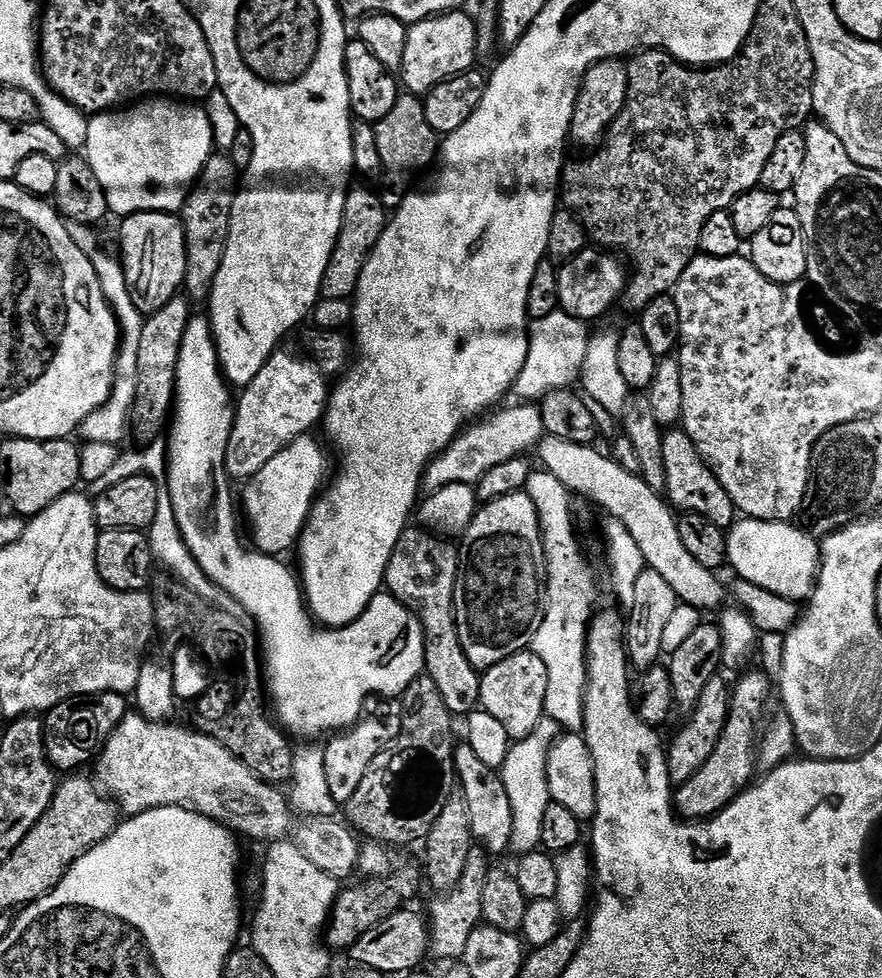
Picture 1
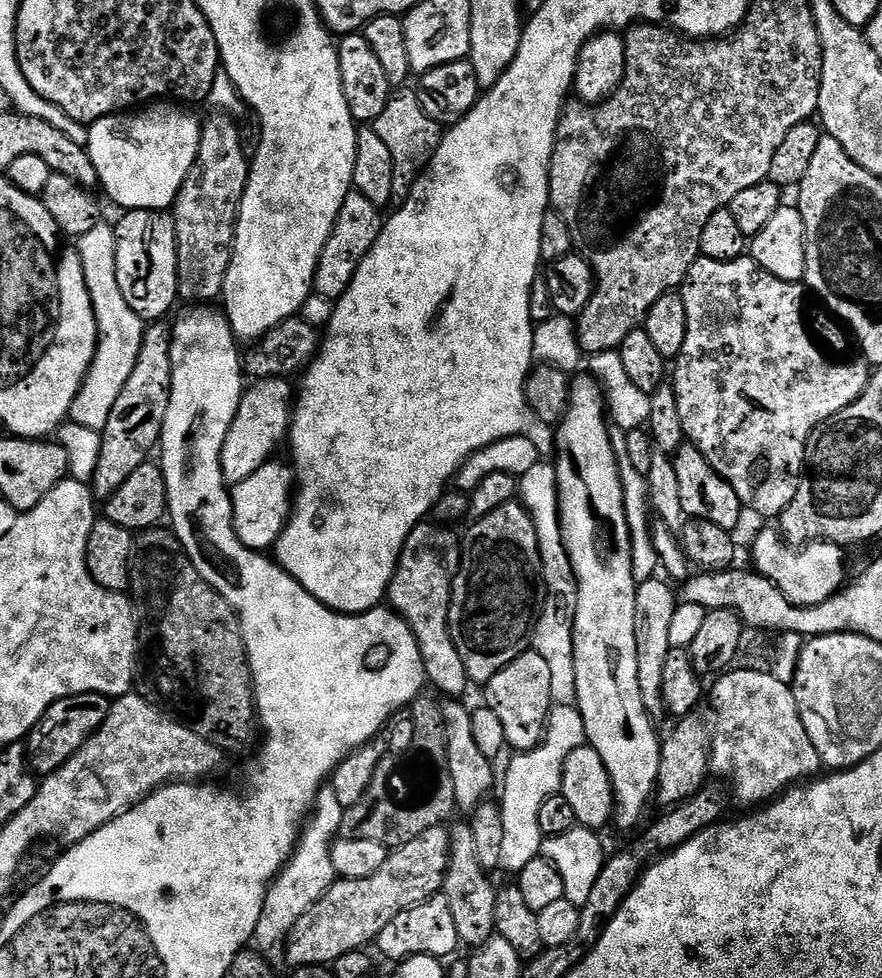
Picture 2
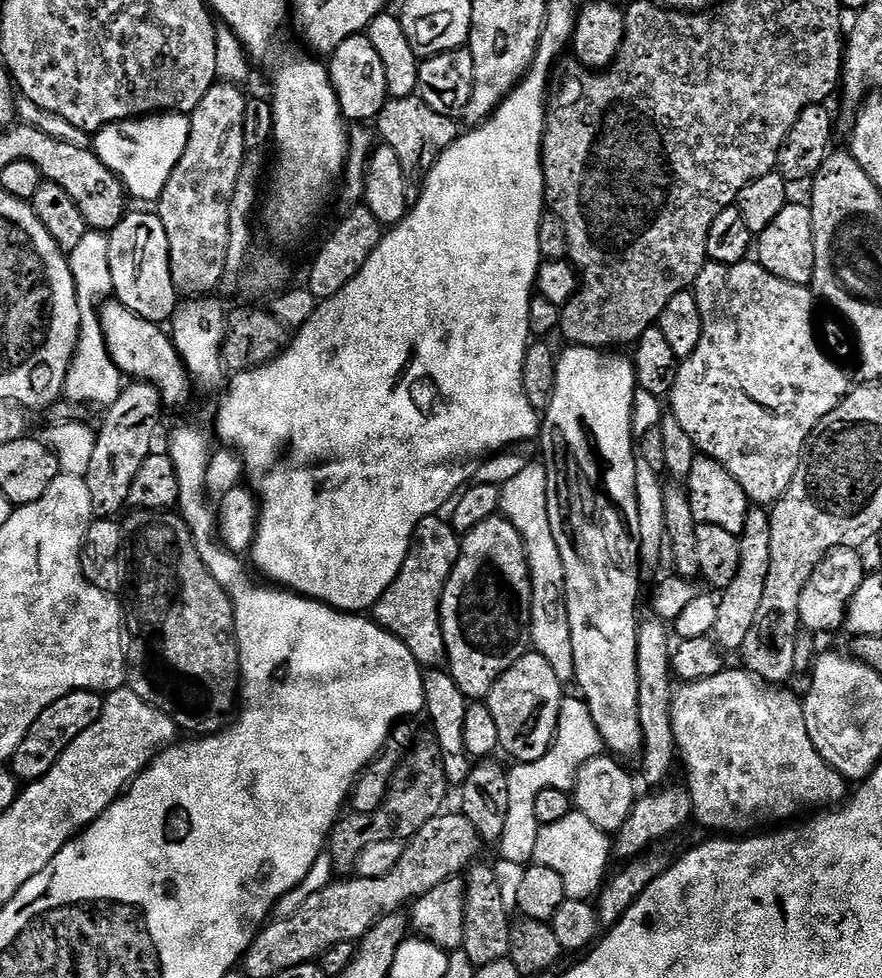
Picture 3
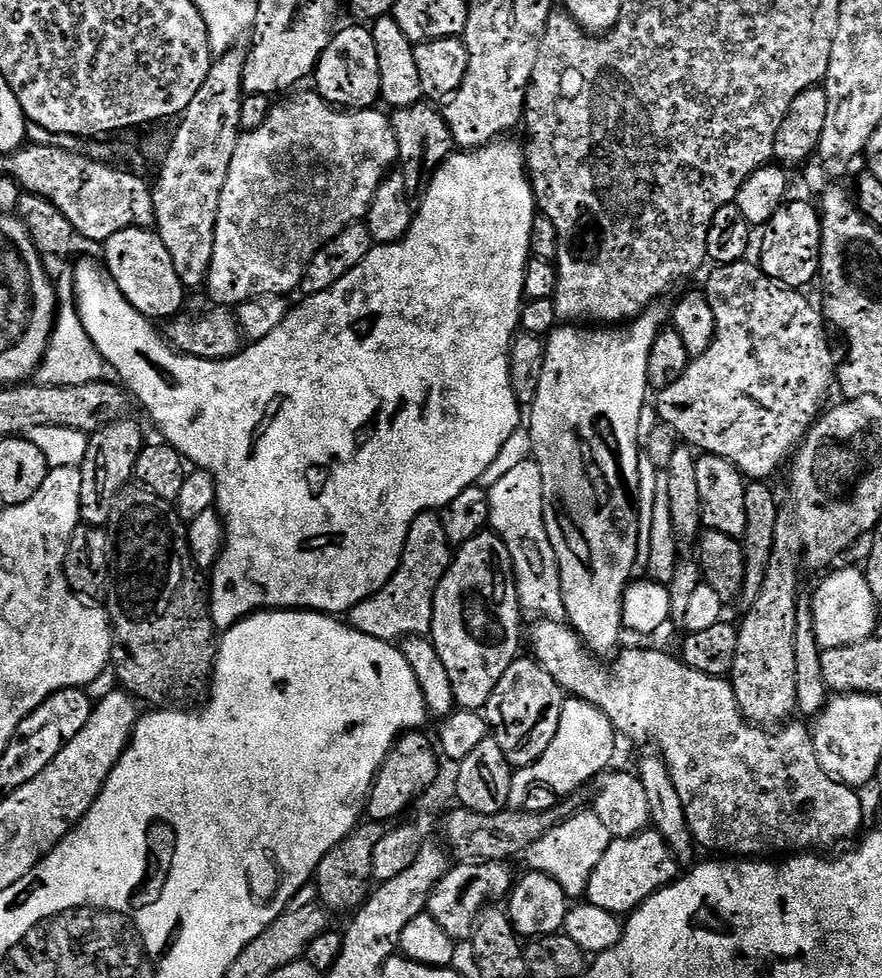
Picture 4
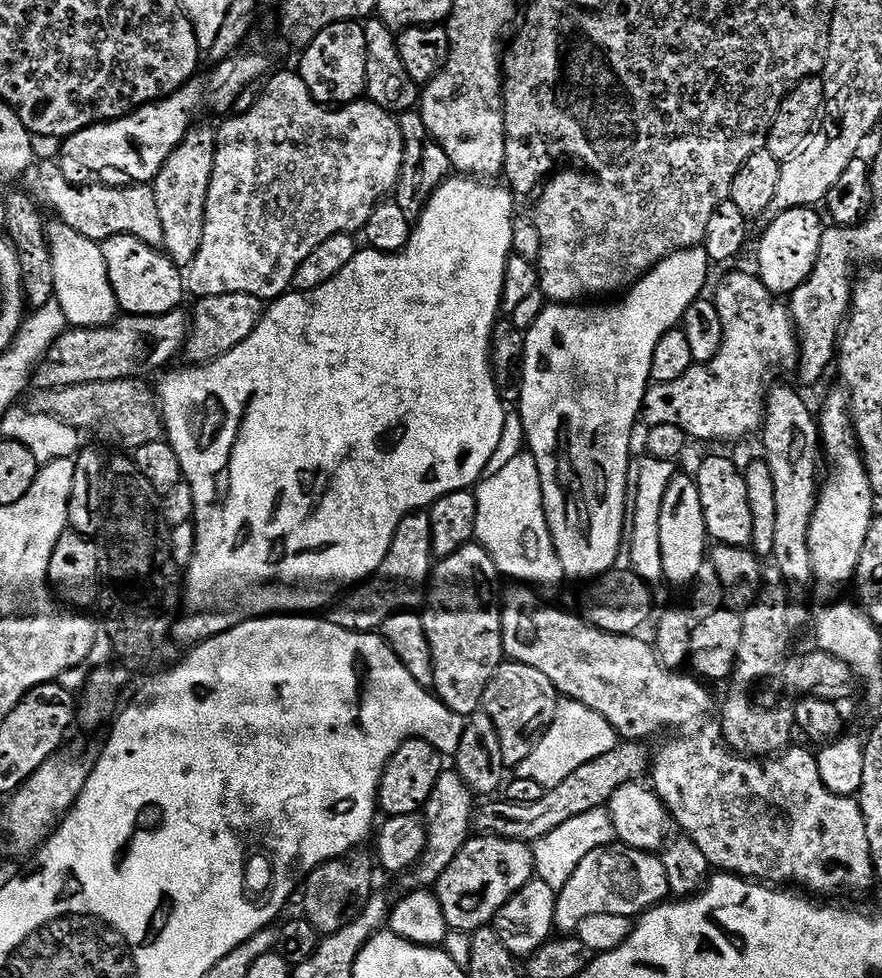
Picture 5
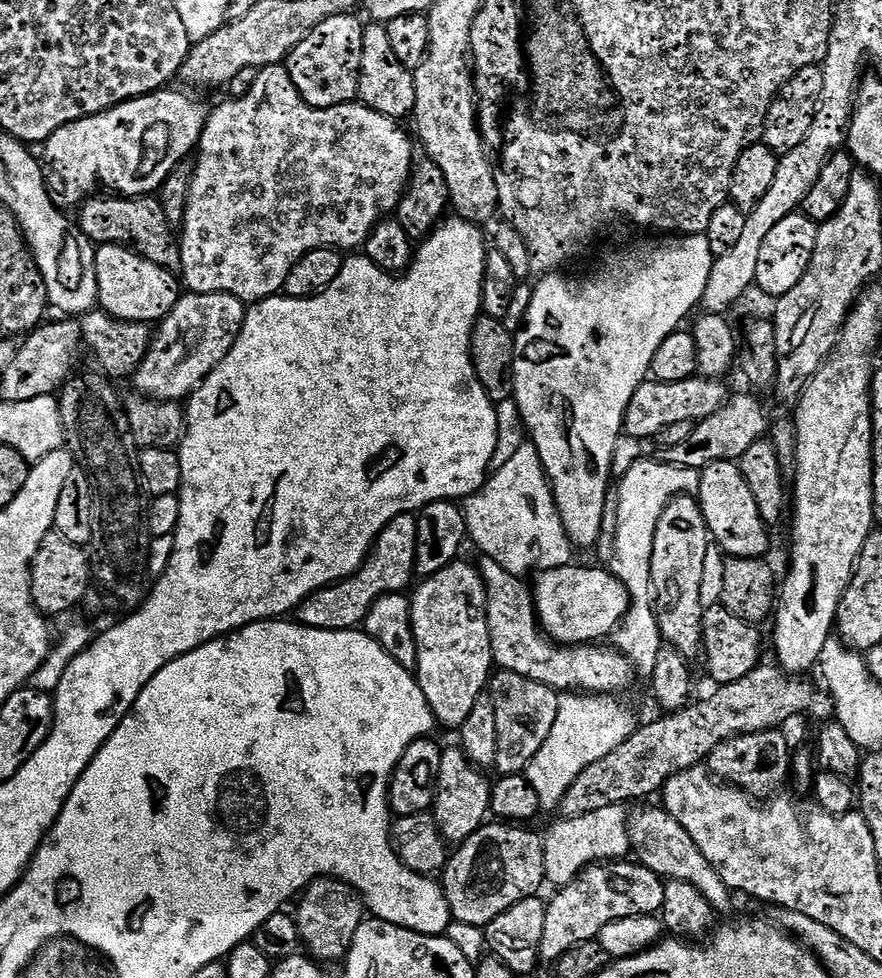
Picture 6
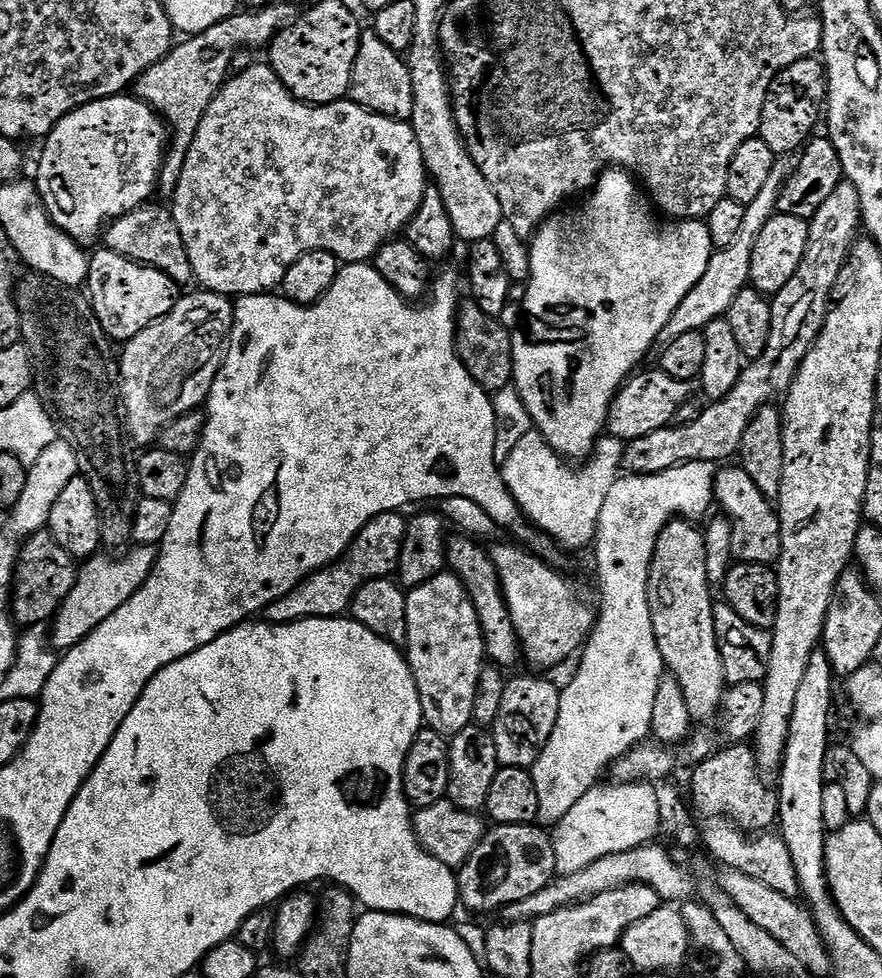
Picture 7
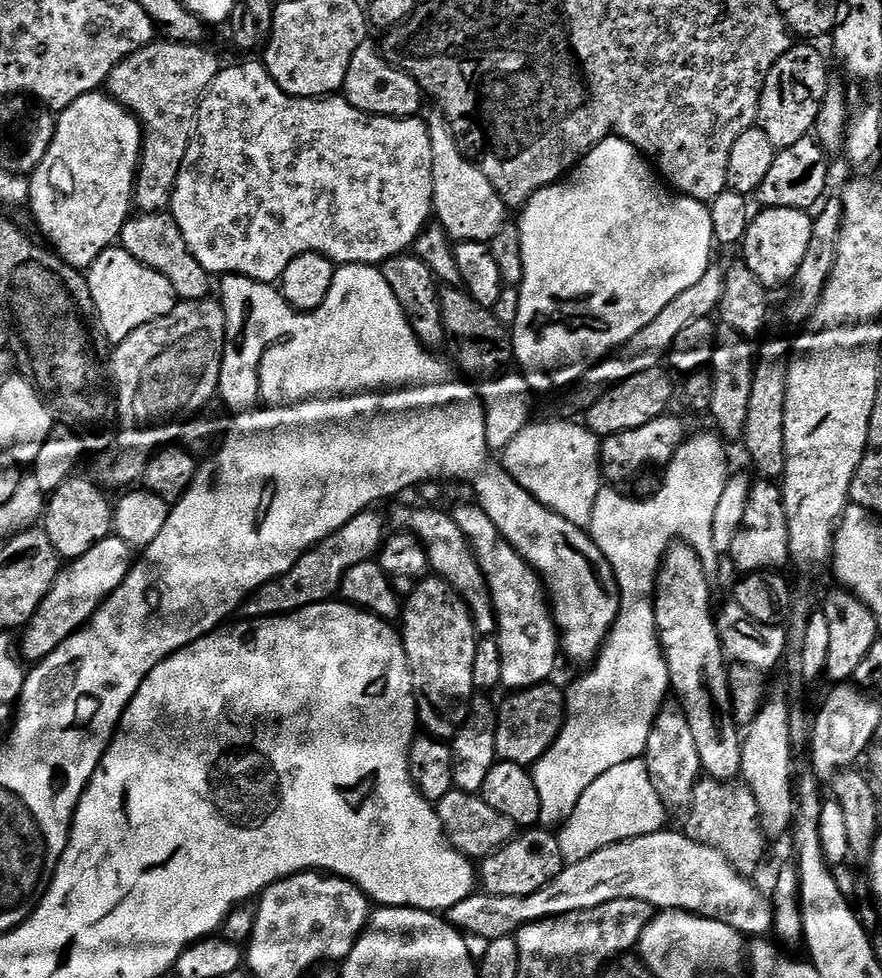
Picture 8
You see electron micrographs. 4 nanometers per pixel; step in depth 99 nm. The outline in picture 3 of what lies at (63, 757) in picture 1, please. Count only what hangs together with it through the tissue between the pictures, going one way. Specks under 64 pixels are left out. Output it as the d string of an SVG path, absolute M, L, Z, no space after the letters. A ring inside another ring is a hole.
M83 691L66 694L58 698L58 702L42 710L34 726L30 726L26 738L22 738L22 746L18 746L18 750L11 758L10 767L16 779L21 782L31 782L42 778L42 774L46 774L50 766L58 762L62 750L66 750L66 746L70 746L70 742L74 742L74 738L78 738L78 734L82 734L86 726L94 723L98 714L102 714L103 705L104 696L101 693Z

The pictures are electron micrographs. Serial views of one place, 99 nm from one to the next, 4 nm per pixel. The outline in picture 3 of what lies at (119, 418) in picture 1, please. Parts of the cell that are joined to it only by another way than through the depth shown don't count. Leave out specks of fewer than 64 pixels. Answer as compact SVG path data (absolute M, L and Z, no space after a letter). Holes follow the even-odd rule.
M89 230L85 238L82 238L82 241L78 242L74 250L68 254L68 257L78 298L80 334L71 366L68 368L63 395L69 403L81 406L96 404L102 406L101 408L109 408L123 392L124 376L117 364L110 358L99 316L101 304L113 293L108 236L102 232Z

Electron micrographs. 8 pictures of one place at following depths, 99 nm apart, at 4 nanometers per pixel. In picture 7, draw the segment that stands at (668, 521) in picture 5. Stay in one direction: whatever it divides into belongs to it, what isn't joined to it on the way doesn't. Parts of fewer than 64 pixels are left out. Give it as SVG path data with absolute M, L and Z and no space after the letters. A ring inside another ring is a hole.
M677 518L661 530L656 539L654 546L654 554L650 562L650 570L648 571L648 601L650 602L650 622L654 626L654 638L658 642L658 650L660 657L664 659L665 669L678 682L678 686L682 686L682 694L686 697L686 707L690 709L693 721L700 722L700 720L708 720L712 715L721 711L724 703L724 694L726 691L726 681L724 678L724 663L722 662L722 654L718 650L718 638L714 634L714 614L712 609L714 607L714 599L712 600L712 592L714 592L713 585L708 583L708 575L706 574L706 542L704 541L703 531L693 523L691 520Z

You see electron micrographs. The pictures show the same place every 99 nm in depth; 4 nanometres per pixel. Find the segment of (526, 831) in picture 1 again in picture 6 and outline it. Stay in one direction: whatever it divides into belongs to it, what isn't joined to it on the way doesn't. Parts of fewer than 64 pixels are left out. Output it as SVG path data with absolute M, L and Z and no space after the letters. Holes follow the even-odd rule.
M564 694L560 696L558 706L558 718L554 718L554 727L550 729L550 738L542 742L542 750L531 760L526 769L526 775L530 786L534 786L534 791L538 793L538 802L541 809L556 809L563 803L564 795L568 787L590 766L590 762L598 762L598 758L606 758L614 746L622 746L626 738L636 731L638 720L632 717L632 712L617 697L612 694Z

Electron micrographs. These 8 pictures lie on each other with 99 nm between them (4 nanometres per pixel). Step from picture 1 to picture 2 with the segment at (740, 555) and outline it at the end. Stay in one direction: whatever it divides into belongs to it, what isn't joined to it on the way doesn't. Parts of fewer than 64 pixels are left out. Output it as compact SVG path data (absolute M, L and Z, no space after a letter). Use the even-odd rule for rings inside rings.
M779 531L760 532L752 544L752 560L755 571L774 581L778 590L798 606L818 606L845 587L844 552L839 544L817 542L793 547Z

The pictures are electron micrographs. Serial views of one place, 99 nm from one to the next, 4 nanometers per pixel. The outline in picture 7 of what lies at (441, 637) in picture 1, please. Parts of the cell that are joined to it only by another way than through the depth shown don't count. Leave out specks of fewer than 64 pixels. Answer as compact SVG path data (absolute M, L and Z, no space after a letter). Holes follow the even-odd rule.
M403 511L378 514L354 538L354 542L335 564L312 572L290 594L278 598L266 610L269 624L293 624L296 620L310 618L340 618L351 609L354 596L371 580L389 579L399 569L402 554L402 538L406 538L408 520Z

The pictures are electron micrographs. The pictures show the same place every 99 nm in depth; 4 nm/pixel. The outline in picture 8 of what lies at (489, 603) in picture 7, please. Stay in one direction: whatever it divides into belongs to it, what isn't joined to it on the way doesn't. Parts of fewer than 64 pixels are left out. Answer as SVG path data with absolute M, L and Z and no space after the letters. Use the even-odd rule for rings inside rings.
M396 508L392 512L392 520L397 524L397 529L411 532L420 541L432 572L452 585L456 595L463 599L468 613L472 615L477 633L484 638L491 637L496 630L496 611L492 605L492 595L488 593L488 583L474 558L472 547L468 545L466 534L462 534L451 514L447 511L439 512L436 508Z

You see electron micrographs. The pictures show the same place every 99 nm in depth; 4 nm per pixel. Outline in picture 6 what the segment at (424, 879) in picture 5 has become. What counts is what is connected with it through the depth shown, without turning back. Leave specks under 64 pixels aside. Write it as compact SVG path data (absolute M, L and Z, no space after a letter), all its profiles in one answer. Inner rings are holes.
M445 747L442 751L442 766L438 766L438 786L434 815L436 827L449 845L463 844L470 834L474 834L489 819L492 811L493 781L487 780L485 773L477 768L463 748Z

